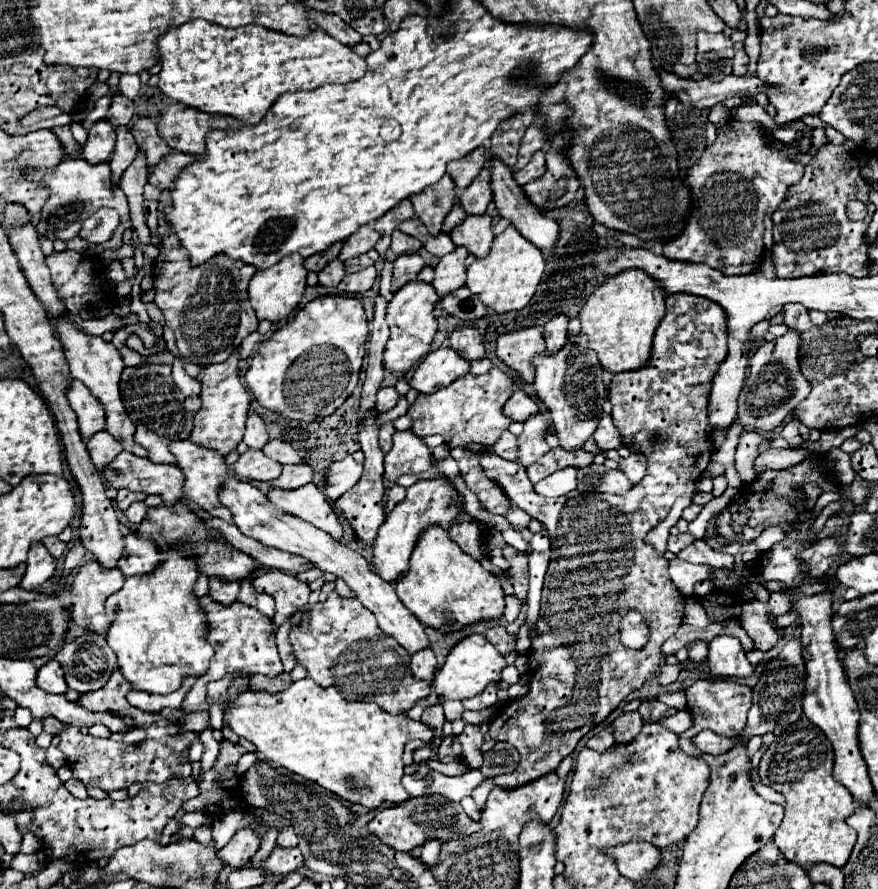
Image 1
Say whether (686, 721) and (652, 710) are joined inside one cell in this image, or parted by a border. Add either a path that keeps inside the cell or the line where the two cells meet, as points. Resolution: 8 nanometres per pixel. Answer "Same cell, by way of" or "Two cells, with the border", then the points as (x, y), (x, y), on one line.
Two cells, with the border (659, 723), (663, 718), (675, 715), (677, 713), (677, 710)

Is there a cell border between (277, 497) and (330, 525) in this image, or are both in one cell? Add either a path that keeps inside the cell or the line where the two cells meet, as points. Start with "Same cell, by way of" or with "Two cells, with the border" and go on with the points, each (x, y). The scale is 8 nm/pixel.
Same cell, by way of (303, 509)

